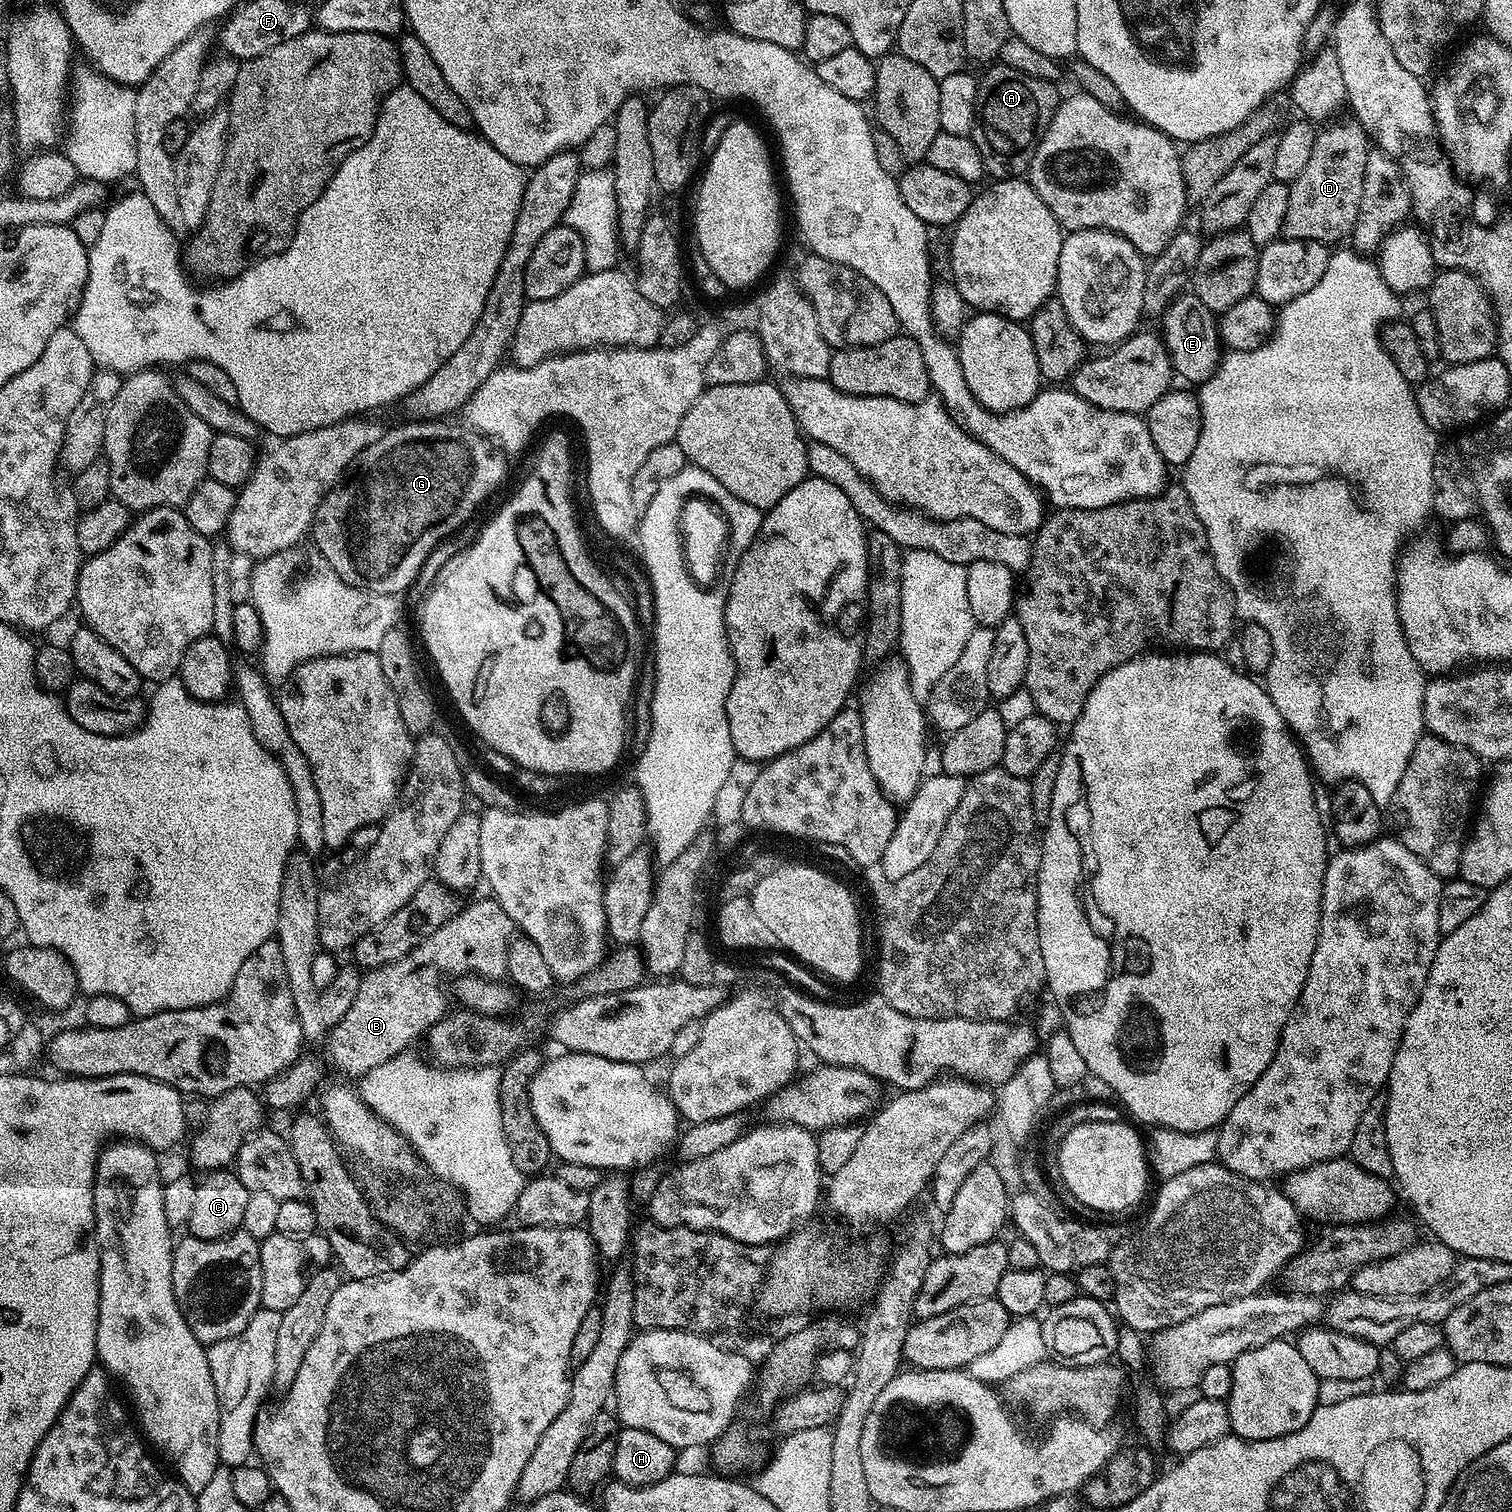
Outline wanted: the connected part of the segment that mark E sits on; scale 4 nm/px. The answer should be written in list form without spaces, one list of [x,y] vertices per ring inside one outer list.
[[[1180,294],[1170,301],[1162,313],[1164,320],[1164,345],[1177,377],[1189,380],[1192,386],[1199,386],[1210,379],[1222,359],[1222,341],[1217,317],[1202,302],[1191,294]]]

